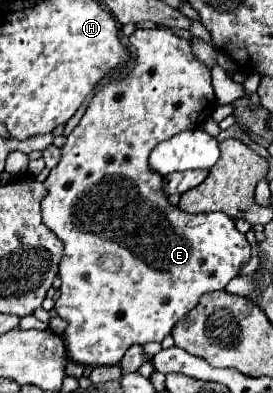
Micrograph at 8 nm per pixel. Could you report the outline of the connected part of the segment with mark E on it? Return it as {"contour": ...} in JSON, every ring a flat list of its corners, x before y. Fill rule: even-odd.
{"contour":[[137,28,129,36,129,46,135,54,131,72,127,72,123,78,111,80,109,84,101,86,101,90,93,96,93,100,91,100,85,116,81,118,79,126,67,136,67,144,61,148,61,162,51,170,49,178,45,180,45,186,47,186,49,194,41,202,43,204,43,222,57,234,57,238,65,246,65,254,63,254,61,264,59,264,59,278,61,278,59,292,61,292,61,296,55,302,55,310,59,312,59,316,63,320,69,322,67,330,63,332,63,338,67,342,67,352,69,352,71,360,75,360,79,364,85,364,85,366,119,364,129,346,161,342,165,336,171,334,171,328,177,324,177,320,181,320,189,310,195,308,201,294,213,292,213,290,225,290,229,280,233,280,237,276,239,268,243,264,247,264,249,256,251,256,251,246,249,246,245,234,241,234,235,228,233,220,227,214,223,214,223,212,185,214,177,206,171,206,167,202,165,192,163,192,163,176,159,176,159,172,149,168,149,154,159,142,167,140,167,138,171,138,171,136,175,136,183,130,193,130,193,128,201,126,215,112,217,100,215,100,213,86,211,86,211,68,207,68,203,62,199,62,195,58,189,40,177,36,169,28,153,28,153,30]]}

